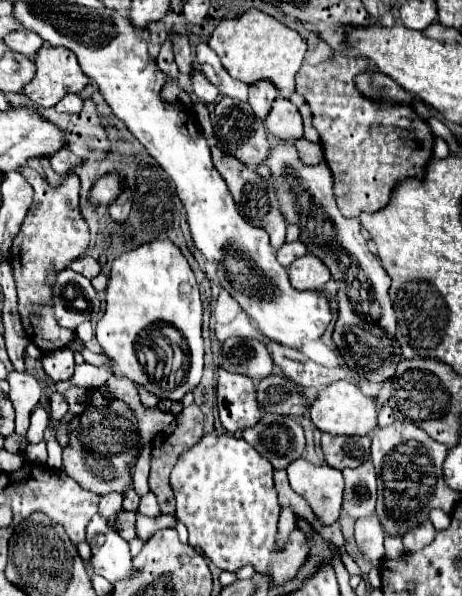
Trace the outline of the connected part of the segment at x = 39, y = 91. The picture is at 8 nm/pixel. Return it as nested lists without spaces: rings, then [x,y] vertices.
[[[43,45],[39,55],[35,57],[35,65],[37,65],[37,73],[35,73],[33,81],[23,87],[23,93],[39,107],[53,107],[63,95],[79,93],[89,83],[89,77],[81,71],[73,51],[67,51],[67,49],[61,49],[61,47]]]

